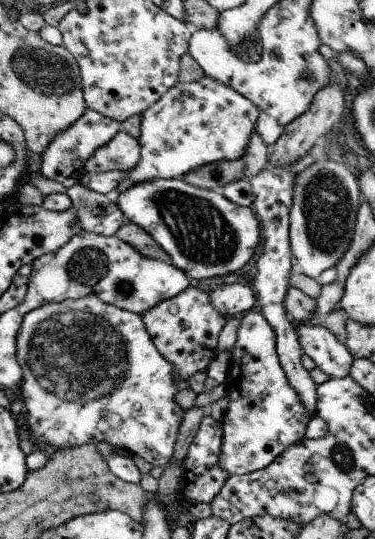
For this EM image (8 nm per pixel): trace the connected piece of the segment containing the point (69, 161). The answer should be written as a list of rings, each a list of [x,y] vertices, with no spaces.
[[[88,108],[83,116],[79,116],[79,120],[75,120],[75,124],[71,124],[67,130],[59,132],[51,140],[51,144],[45,148],[45,152],[41,155],[39,174],[47,180],[60,181],[67,188],[80,183],[87,171],[87,164],[89,164],[92,154],[107,144],[119,130],[122,130],[122,123]]]

